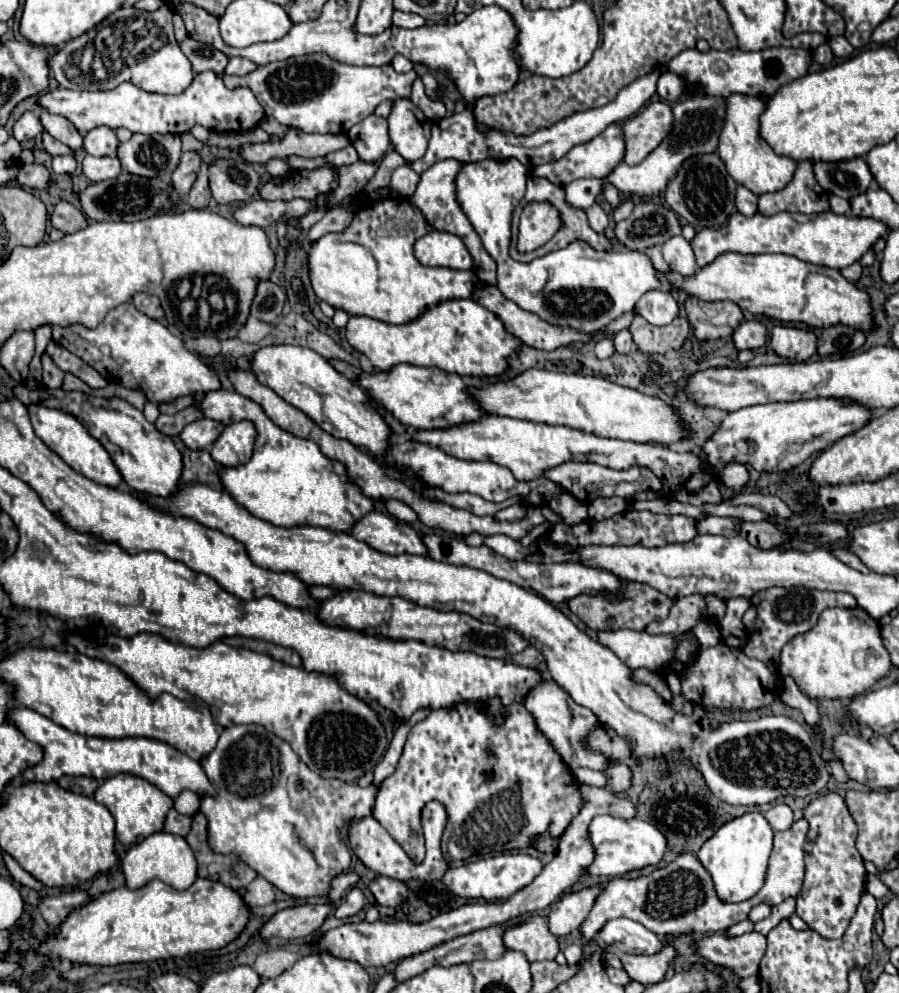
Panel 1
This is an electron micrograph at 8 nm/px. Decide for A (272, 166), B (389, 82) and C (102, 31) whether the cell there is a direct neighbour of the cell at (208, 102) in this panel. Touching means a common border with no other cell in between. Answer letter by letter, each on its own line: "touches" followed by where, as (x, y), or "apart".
A: apart
B: touches (247, 88)
C: touches (133, 84)

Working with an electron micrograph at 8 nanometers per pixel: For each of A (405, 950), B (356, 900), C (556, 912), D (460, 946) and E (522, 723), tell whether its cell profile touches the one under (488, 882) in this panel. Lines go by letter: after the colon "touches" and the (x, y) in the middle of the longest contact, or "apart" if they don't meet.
A: touches (508, 896)
B: apart
C: apart
D: apart
E: touches (509, 852)

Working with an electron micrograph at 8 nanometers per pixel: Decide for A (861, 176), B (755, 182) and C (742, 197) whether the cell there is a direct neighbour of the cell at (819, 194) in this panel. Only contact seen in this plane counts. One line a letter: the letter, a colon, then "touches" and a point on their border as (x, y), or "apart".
A: touches (817, 180)
B: touches (784, 186)
C: touches (756, 204)

